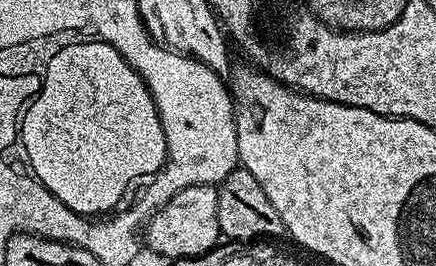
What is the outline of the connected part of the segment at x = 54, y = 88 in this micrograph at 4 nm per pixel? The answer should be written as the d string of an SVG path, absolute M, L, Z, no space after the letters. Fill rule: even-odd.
M99 43L64 49L60 57L52 61L52 69L48 69L48 85L44 85L44 97L32 105L28 121L24 121L24 141L28 144L28 153L32 153L32 165L44 169L44 173L40 173L44 184L64 181L61 201L68 201L70 211L81 215L111 214L123 199L124 192L139 177L151 178L168 158L166 135L146 83L136 81L136 73L132 73L112 49L104 49Z

